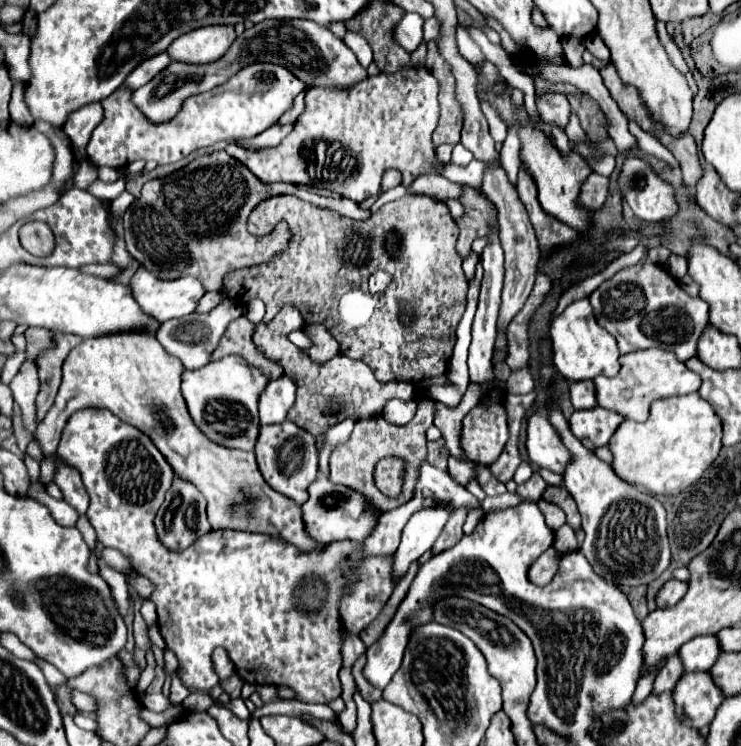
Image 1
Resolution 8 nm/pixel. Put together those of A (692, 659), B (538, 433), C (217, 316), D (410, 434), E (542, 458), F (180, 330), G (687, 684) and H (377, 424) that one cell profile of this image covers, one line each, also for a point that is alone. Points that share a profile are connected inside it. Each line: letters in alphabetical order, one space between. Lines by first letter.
A
B E
C F
D H
G

